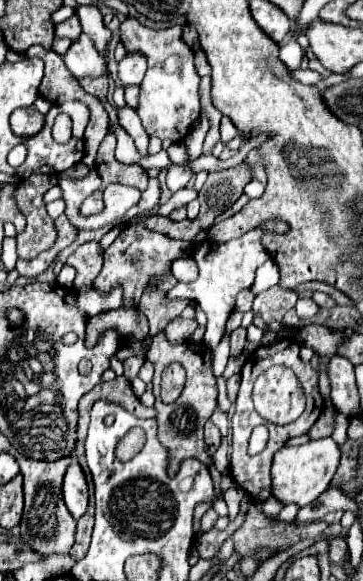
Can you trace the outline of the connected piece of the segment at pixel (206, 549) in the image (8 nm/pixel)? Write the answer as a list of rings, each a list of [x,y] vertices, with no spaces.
[[[240,509],[238,517],[232,519],[224,531],[216,531],[216,529],[212,529],[212,531],[200,535],[200,537],[196,539],[196,549],[198,549],[200,557],[202,557],[202,559],[214,559],[214,557],[220,553],[222,543],[224,543],[228,537],[232,537],[234,531],[238,531],[238,529],[242,527],[242,523],[244,523],[244,515],[246,515],[246,513]]]

